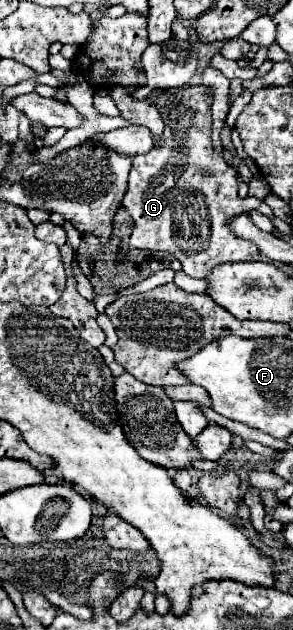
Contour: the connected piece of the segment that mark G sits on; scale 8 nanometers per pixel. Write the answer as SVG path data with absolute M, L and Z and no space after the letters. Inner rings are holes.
M203 84L189 86L177 94L169 90L155 98L155 102L165 122L163 142L161 148L133 158L129 188L123 198L123 206L135 222L129 248L169 252L181 262L183 272L193 278L205 278L215 266L225 262L259 260L259 248L237 238L229 228L229 220L235 214L256 209L262 201L251 196L239 197L237 170L213 148L213 90ZM205 104L207 108L203 108Z

